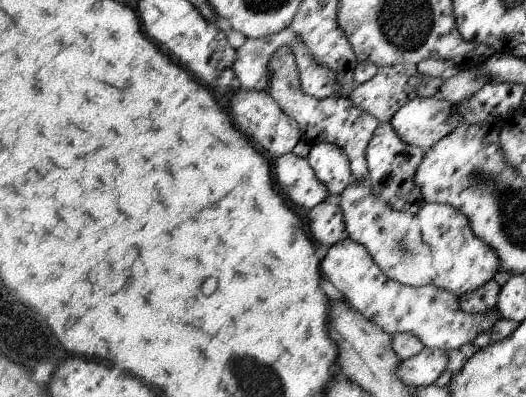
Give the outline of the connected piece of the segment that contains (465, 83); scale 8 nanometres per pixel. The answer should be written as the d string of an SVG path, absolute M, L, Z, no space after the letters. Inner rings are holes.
M474 68L460 69L455 76L444 80L438 97L456 105L463 100L469 100L473 96L473 92L477 92L481 86L485 86L490 81L487 76L477 74L477 70Z

